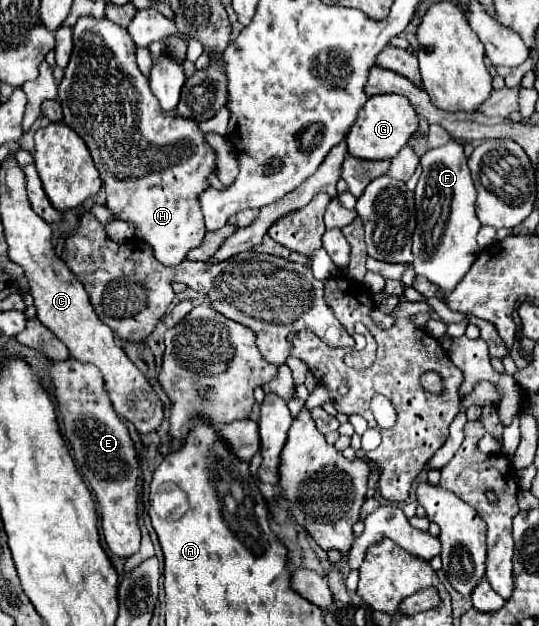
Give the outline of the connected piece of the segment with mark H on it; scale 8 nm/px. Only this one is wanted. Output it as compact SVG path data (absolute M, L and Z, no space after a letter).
M81 17L77 21L77 25L73 27L73 43L75 43L75 49L73 49L73 55L71 55L71 61L69 65L65 67L65 75L63 75L63 81L59 83L59 99L61 99L61 107L63 107L63 123L69 125L83 141L85 145L89 147L91 151L91 157L95 161L95 167L97 171L101 173L101 179L105 183L105 191L107 191L107 207L109 211L115 215L115 219L121 219L129 225L133 225L135 229L135 235L145 241L147 245L153 247L153 253L157 257L157 261L161 261L163 265L167 267L173 267L173 265L179 265L187 251L189 249L195 249L199 247L199 243L203 241L205 237L205 223L203 223L203 213L201 213L201 205L199 205L199 195L209 189L209 175L217 173L217 157L215 157L215 151L207 145L205 141L205 135L201 133L199 125L193 121L193 119L185 119L181 117L177 111L163 111L157 97L151 93L149 89L149 81L147 77L139 71L137 67L137 61L135 61L135 43L131 39L131 35L127 33L127 29L111 23L109 19L93 19L93 17Z

